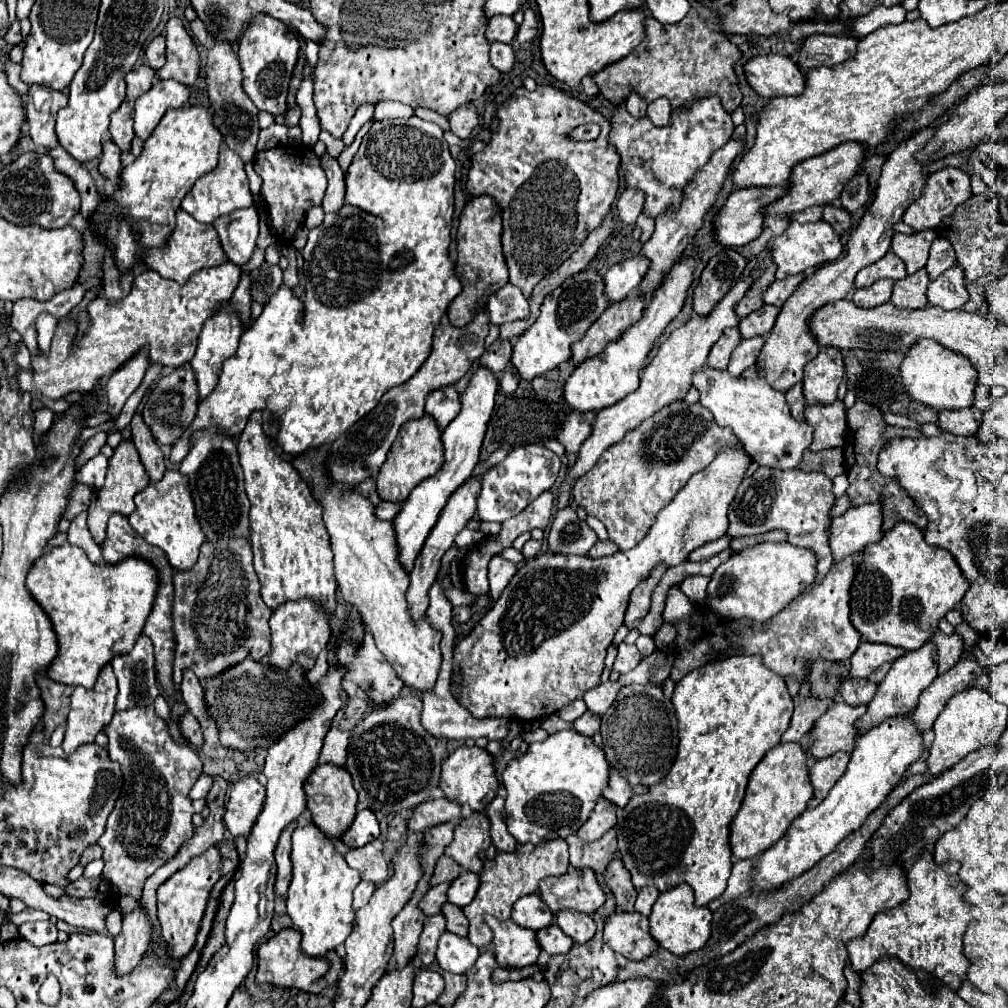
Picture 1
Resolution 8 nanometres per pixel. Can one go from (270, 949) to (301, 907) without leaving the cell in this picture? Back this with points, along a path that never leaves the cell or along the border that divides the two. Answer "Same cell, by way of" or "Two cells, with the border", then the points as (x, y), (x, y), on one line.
Two cells, with the border (295, 926), (302, 934), (301, 948), (307, 956), (318, 958), (325, 956), (329, 950), (335, 949)

